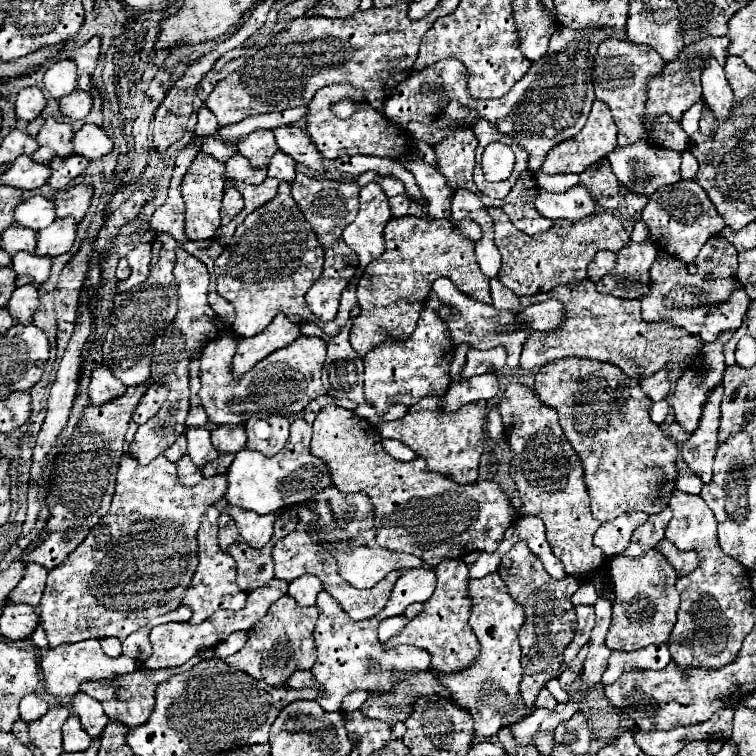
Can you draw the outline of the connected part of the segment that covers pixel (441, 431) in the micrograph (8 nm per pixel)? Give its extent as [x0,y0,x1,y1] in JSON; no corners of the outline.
[376,398,488,484]

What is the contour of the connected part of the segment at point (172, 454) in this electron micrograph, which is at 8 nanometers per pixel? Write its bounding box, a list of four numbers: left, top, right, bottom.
[164,436,186,462]

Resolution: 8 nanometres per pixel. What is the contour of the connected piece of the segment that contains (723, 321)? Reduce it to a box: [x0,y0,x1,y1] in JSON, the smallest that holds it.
[700,284,750,342]

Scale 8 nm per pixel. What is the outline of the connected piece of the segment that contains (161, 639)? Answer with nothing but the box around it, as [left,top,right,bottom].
[144,578,288,668]

